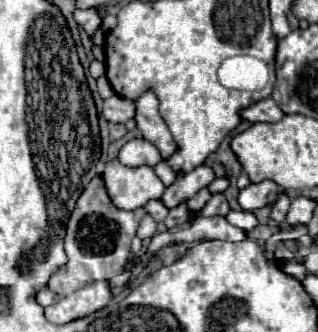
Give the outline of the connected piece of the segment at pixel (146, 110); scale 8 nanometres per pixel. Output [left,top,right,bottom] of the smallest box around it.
[134,92,178,160]

